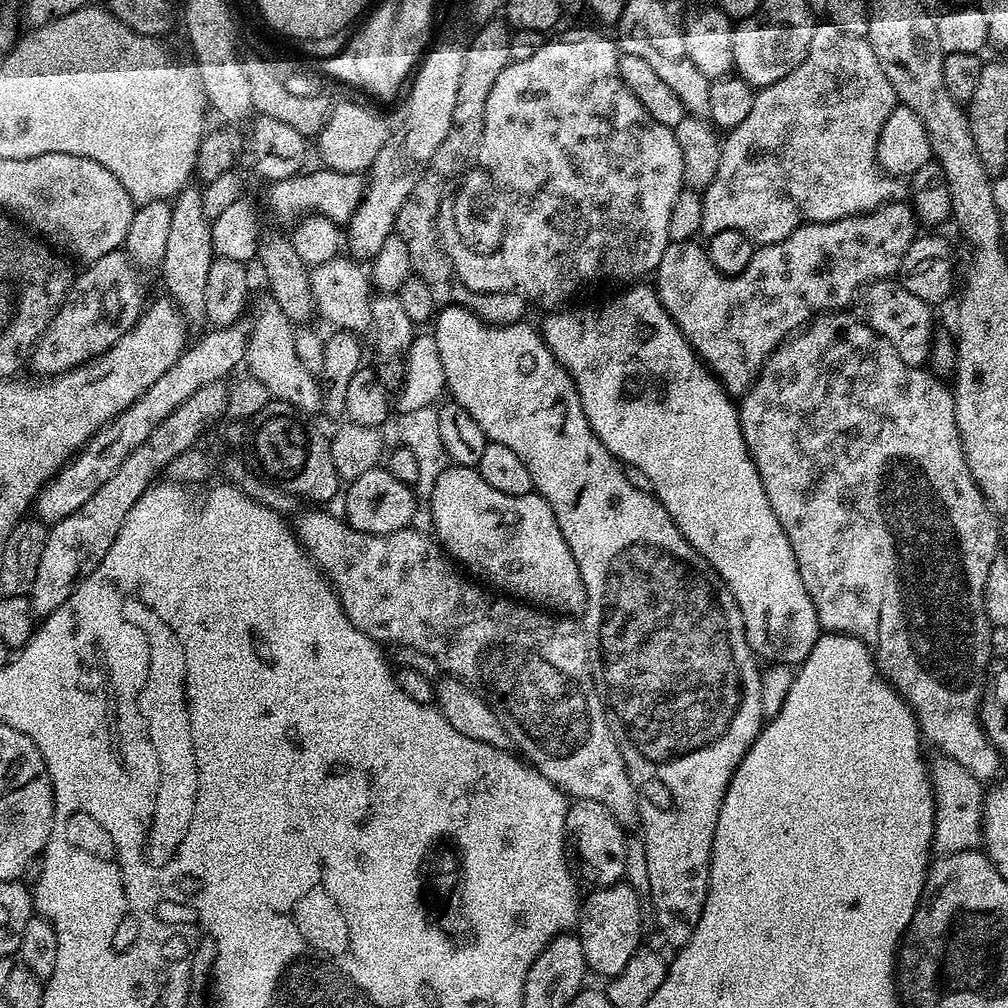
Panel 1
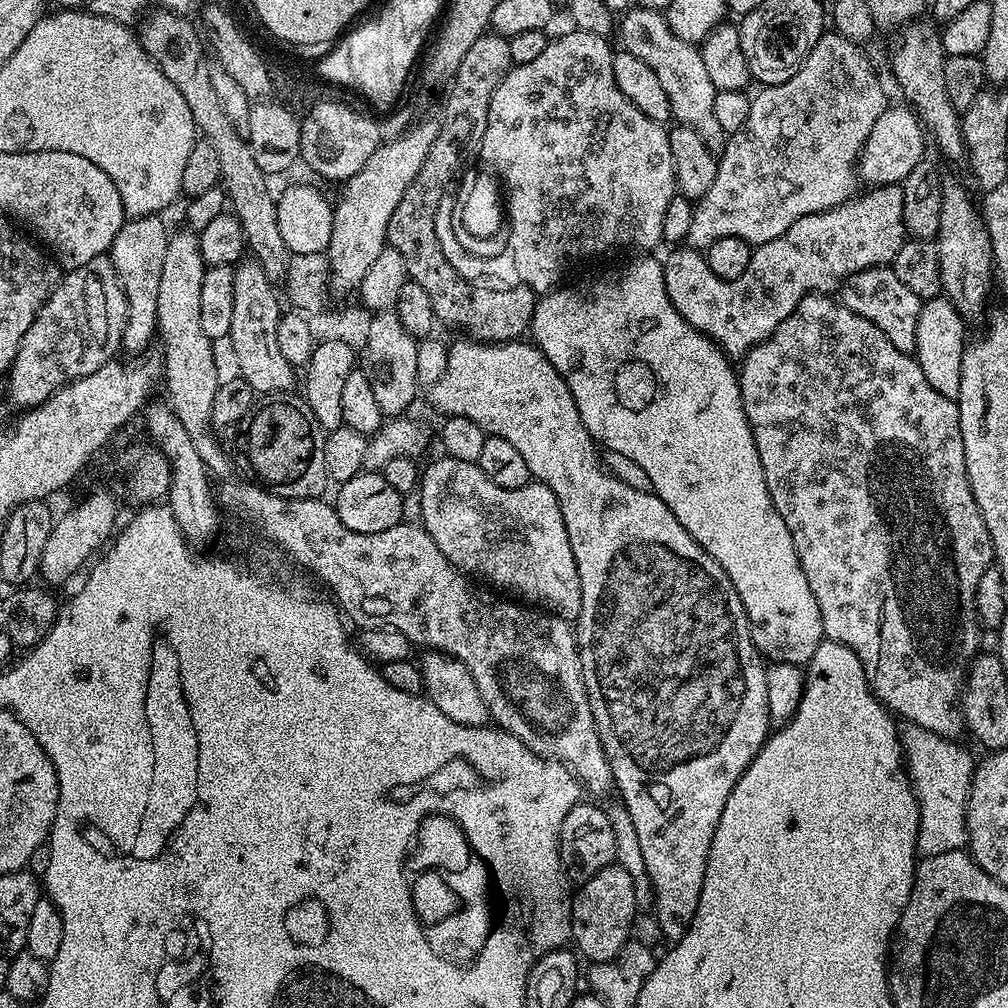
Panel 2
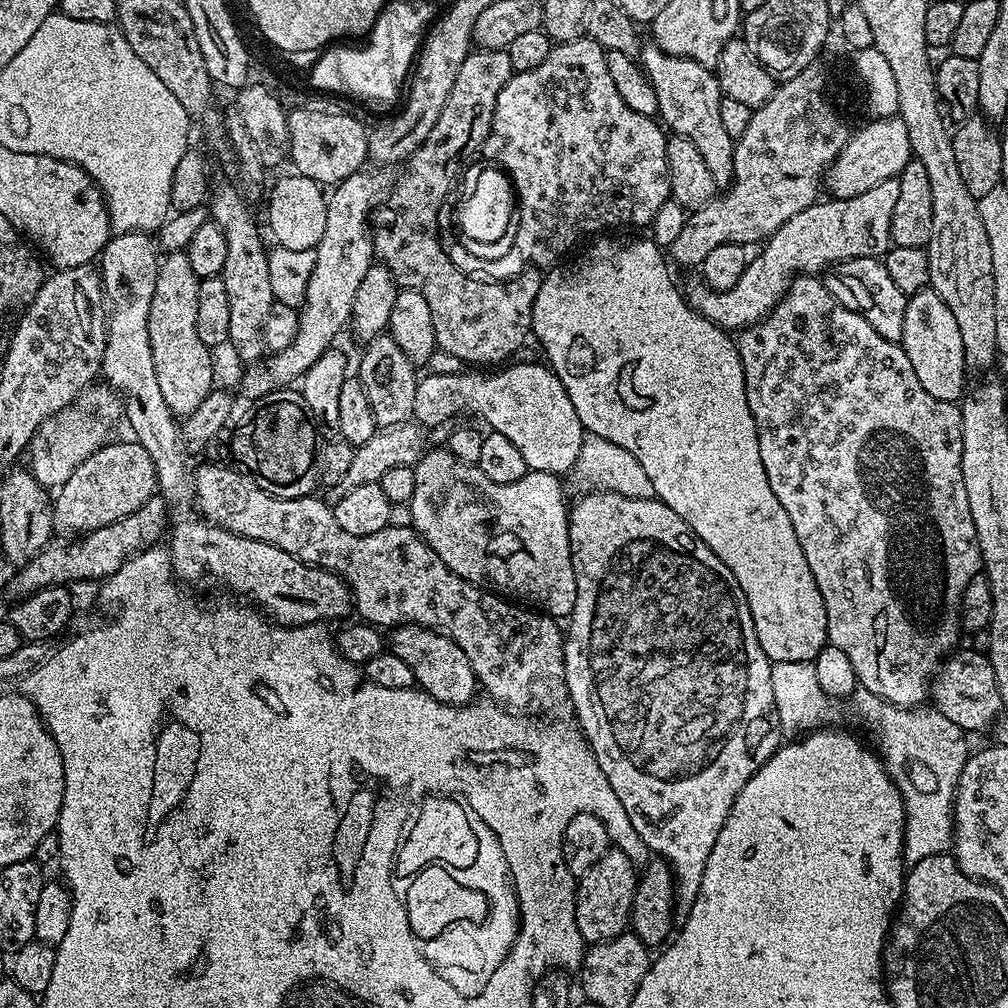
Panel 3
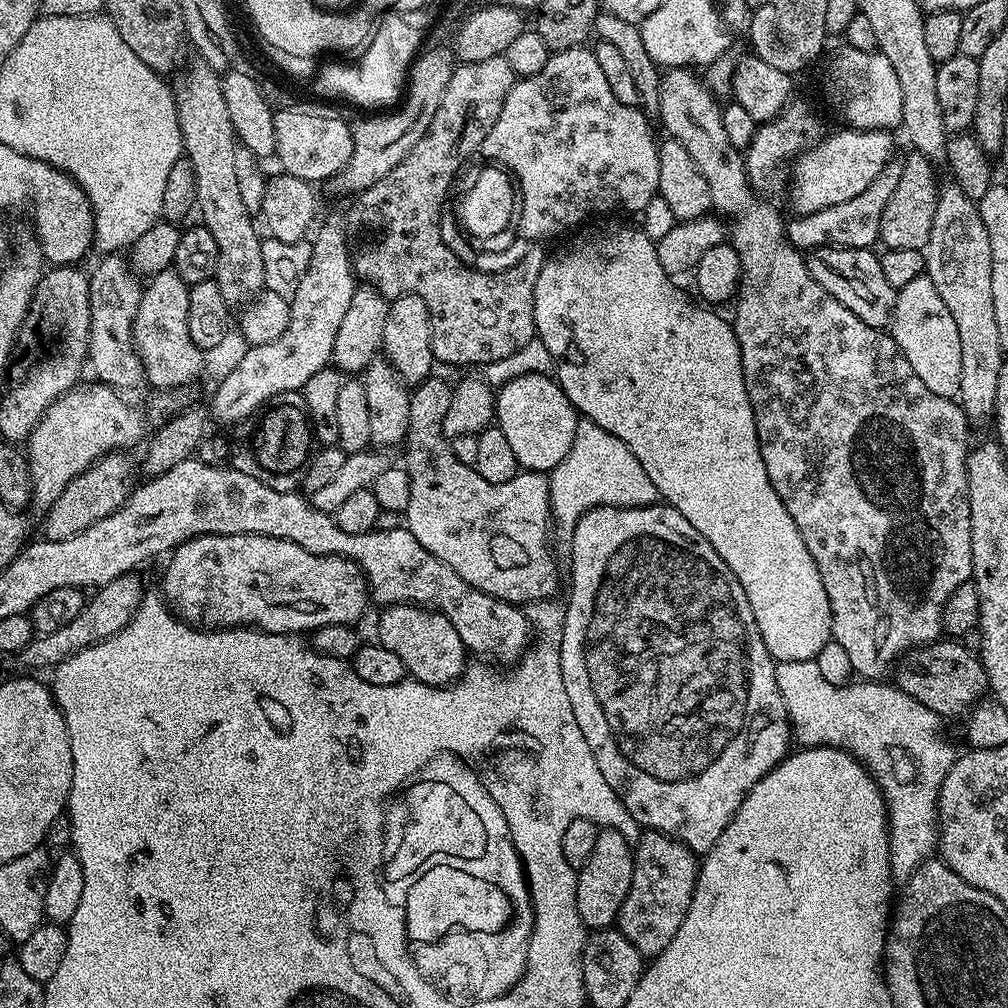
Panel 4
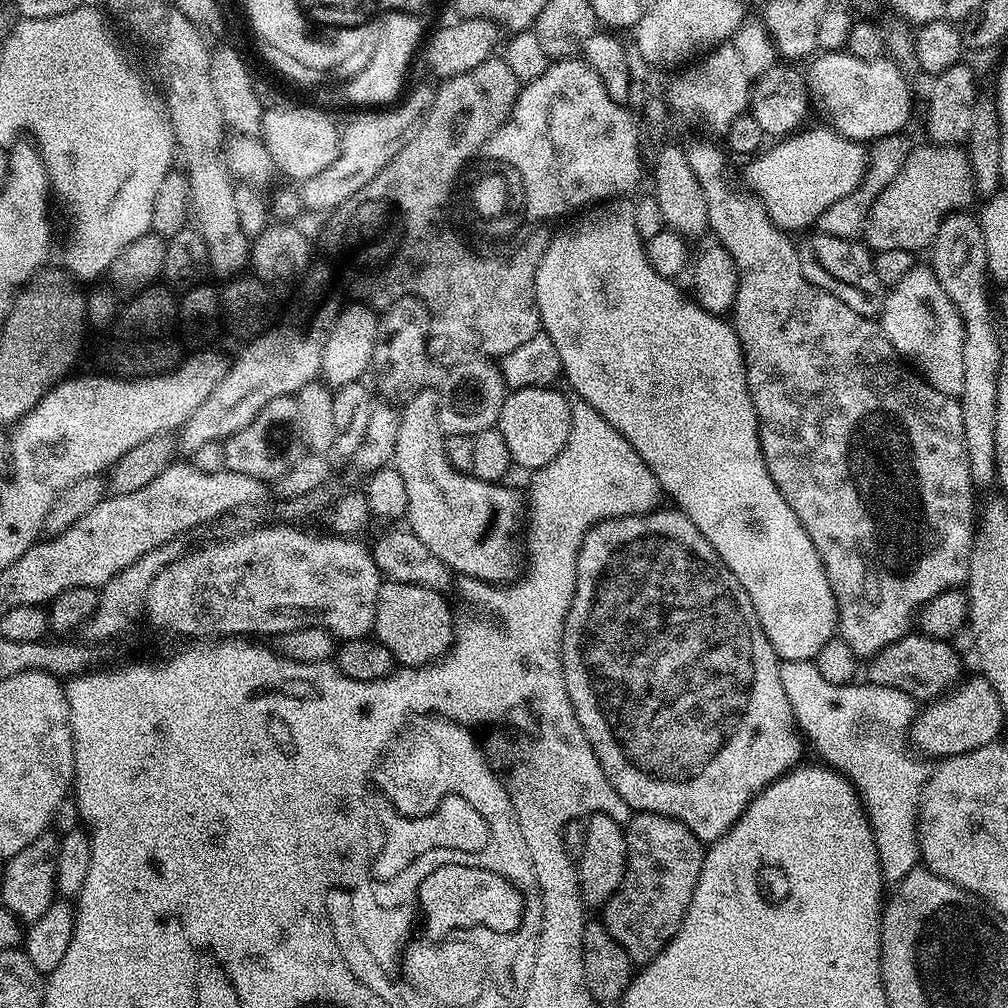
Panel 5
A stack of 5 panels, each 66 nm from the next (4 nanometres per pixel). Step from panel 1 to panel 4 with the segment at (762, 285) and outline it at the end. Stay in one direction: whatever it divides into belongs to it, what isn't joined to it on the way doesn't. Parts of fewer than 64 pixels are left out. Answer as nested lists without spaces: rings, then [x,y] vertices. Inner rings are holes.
[[[893,158],[887,166],[858,194],[858,198],[850,198],[850,202],[842,202],[838,206],[826,206],[826,210],[818,210],[814,214],[796,216],[787,229],[788,239],[793,247],[801,250],[813,248],[872,248],[879,241],[882,214],[886,210],[886,202],[898,190],[898,182],[902,182],[904,160]]]

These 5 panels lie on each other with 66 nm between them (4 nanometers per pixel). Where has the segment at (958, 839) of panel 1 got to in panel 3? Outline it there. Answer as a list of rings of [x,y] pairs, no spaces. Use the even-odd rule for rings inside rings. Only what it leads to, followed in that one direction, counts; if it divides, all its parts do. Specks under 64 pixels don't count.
[[[857,690],[850,697],[856,716],[872,731],[876,739],[875,751],[884,762],[884,769],[902,794],[904,803],[904,862],[911,866],[922,862],[927,856],[943,856],[953,847],[952,839],[952,807],[956,801],[958,778],[962,778],[962,768],[966,766],[970,755],[969,737],[950,718],[926,706],[903,708],[897,704],[878,698],[878,694],[870,694]]]

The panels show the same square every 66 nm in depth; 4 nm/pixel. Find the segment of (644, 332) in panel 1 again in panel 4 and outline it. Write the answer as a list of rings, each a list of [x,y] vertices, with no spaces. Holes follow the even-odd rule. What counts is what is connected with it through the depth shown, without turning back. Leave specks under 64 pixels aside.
[[[604,224],[593,232],[581,231],[581,236],[573,235],[565,248],[560,248],[556,253],[549,255],[542,266],[542,274],[538,274],[538,282],[534,286],[534,322],[536,323],[536,335],[546,344],[546,350],[550,350],[550,358],[553,359],[554,379],[560,385],[561,390],[570,398],[577,413],[583,419],[592,420],[602,430],[614,434],[642,462],[642,470],[650,474],[650,482],[654,482],[659,499],[670,508],[677,508],[714,546],[714,550],[730,566],[734,578],[746,590],[746,602],[750,602],[750,610],[754,614],[754,622],[758,622],[758,634],[762,634],[762,642],[766,642],[766,650],[776,662],[802,662],[803,660],[815,660],[817,654],[832,640],[832,611],[830,610],[830,598],[826,598],[826,586],[822,586],[822,574],[818,574],[818,566],[814,558],[810,558],[810,550],[806,550],[806,542],[802,542],[802,534],[798,534],[798,526],[794,526],[794,518],[790,518],[790,510],[782,506],[782,498],[770,486],[770,474],[766,474],[766,466],[762,462],[760,443],[756,437],[756,423],[754,422],[754,410],[750,406],[750,398],[746,394],[746,382],[742,374],[742,354],[738,346],[736,329],[719,316],[719,311],[697,302],[691,295],[687,296],[679,288],[677,281],[662,270],[662,262],[658,262],[658,250],[656,241],[646,238],[643,228],[628,224]]]

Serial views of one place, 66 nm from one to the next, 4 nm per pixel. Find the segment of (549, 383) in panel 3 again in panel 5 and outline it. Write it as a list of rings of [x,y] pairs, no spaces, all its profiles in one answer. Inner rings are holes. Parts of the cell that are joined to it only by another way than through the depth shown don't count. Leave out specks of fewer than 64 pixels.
[[[522,388],[507,393],[501,408],[498,427],[510,454],[517,465],[532,464],[539,466],[549,464],[566,446],[570,426],[572,425],[572,406],[569,397],[555,392],[556,388]]]

